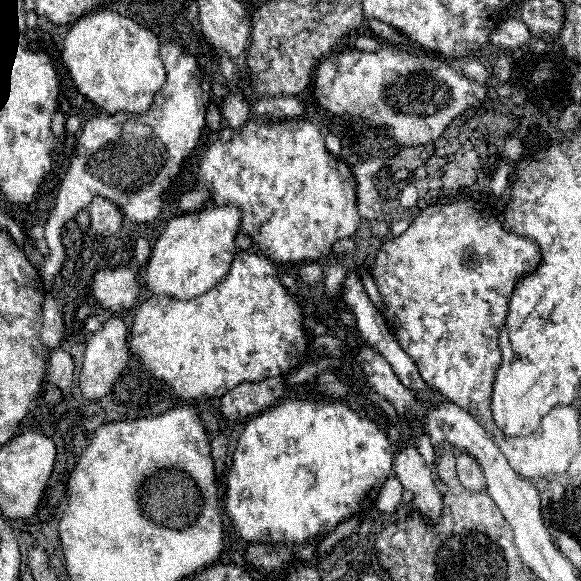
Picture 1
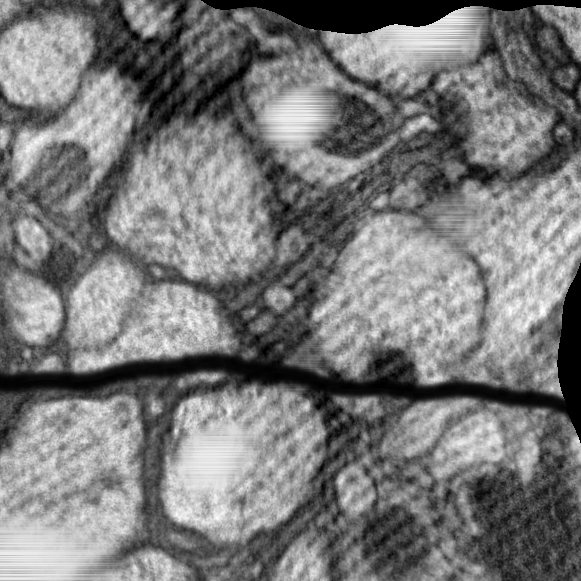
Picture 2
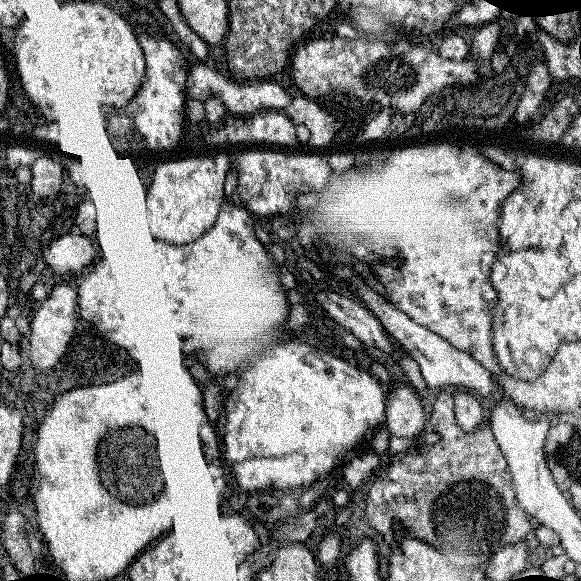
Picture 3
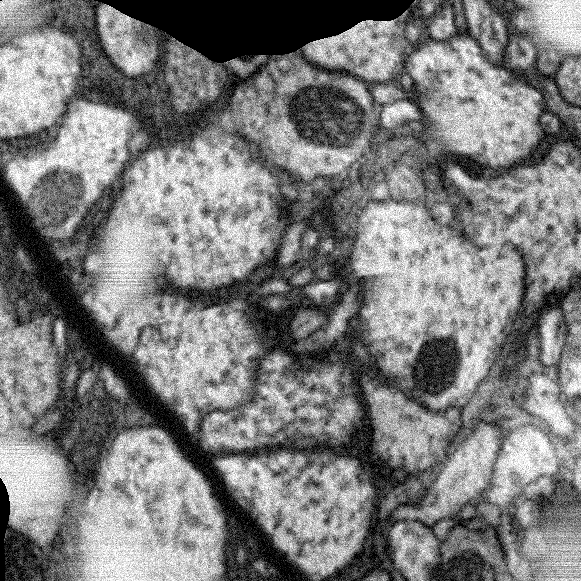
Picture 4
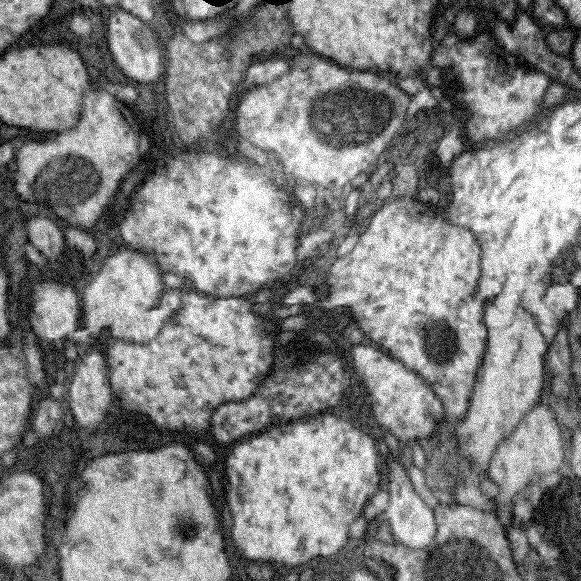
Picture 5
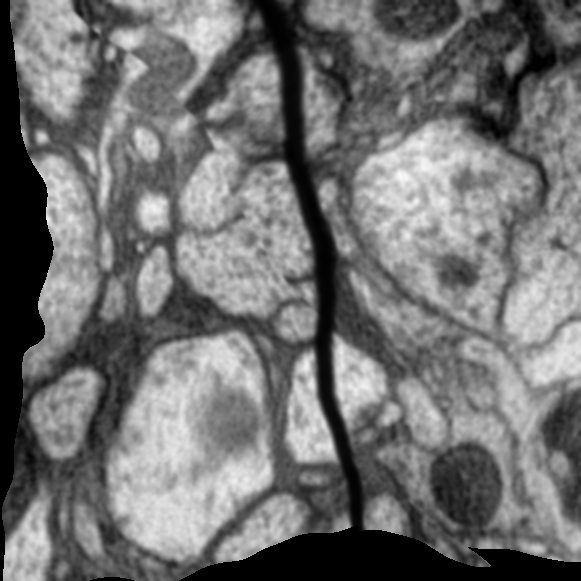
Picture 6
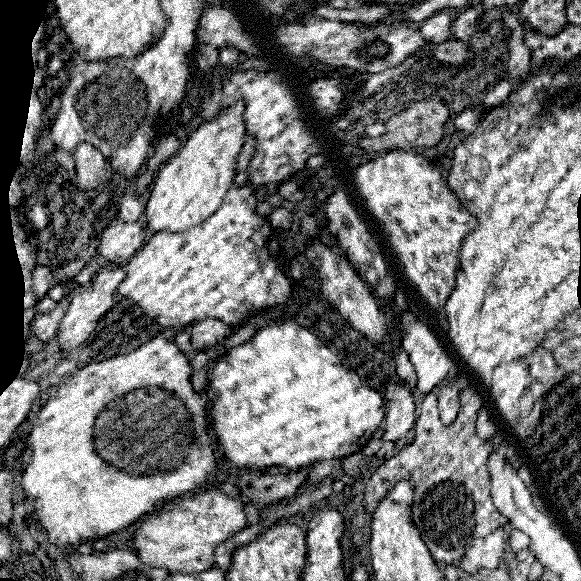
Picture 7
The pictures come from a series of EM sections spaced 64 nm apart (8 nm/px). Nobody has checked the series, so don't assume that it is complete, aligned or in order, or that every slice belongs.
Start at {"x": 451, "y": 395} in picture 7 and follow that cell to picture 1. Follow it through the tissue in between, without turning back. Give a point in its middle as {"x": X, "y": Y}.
{"x": 468, "y": 469}

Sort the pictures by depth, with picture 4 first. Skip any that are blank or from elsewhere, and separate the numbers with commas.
4, 2, 5, 6, 1, 3, 7

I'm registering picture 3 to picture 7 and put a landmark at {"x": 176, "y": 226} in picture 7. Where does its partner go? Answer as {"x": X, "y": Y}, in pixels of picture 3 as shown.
{"x": 180, "y": 232}

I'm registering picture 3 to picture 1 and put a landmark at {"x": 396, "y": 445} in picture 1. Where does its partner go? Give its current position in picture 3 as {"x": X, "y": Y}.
{"x": 391, "y": 392}

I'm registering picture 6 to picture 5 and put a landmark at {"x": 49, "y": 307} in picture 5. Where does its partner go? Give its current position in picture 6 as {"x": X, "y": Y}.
{"x": 145, "y": 204}

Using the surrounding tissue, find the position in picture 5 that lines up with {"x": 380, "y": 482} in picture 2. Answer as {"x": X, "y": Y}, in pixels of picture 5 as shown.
{"x": 440, "y": 514}

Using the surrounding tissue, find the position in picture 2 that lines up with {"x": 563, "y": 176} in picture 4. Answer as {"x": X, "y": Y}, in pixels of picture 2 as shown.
{"x": 572, "y": 192}

